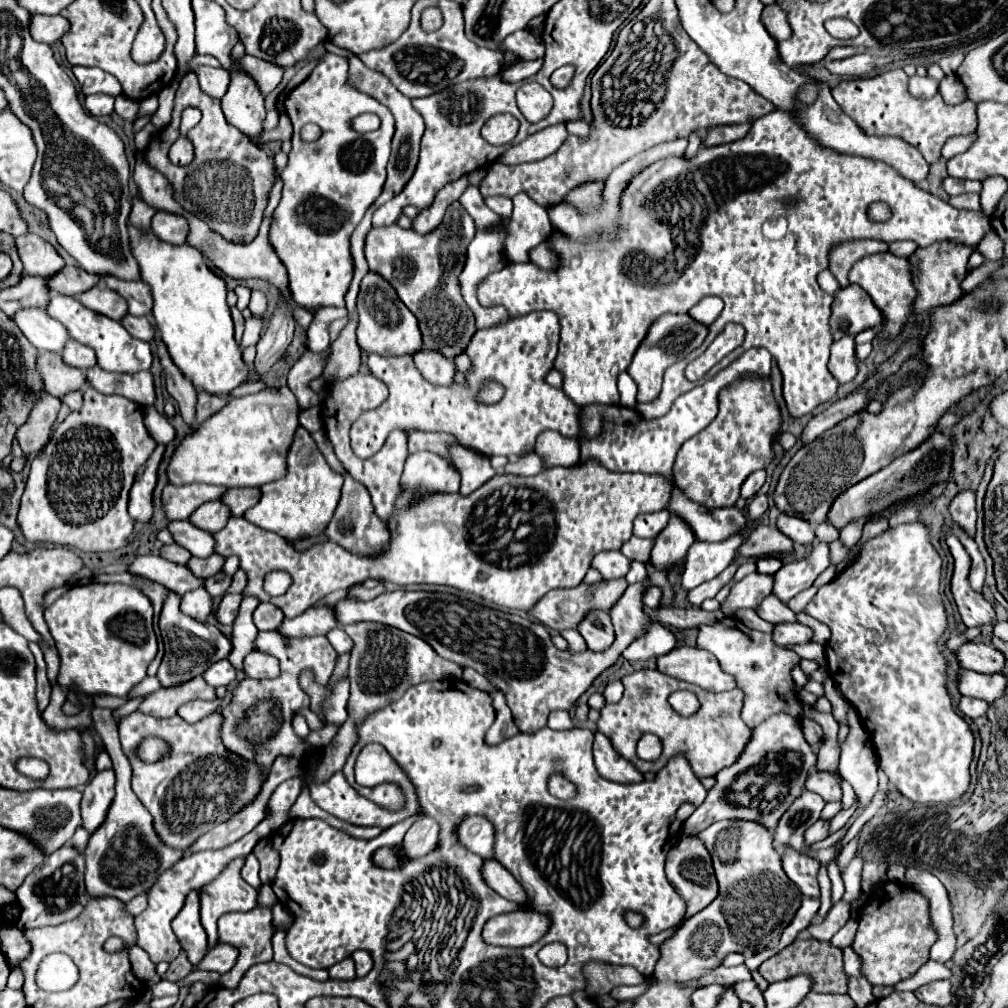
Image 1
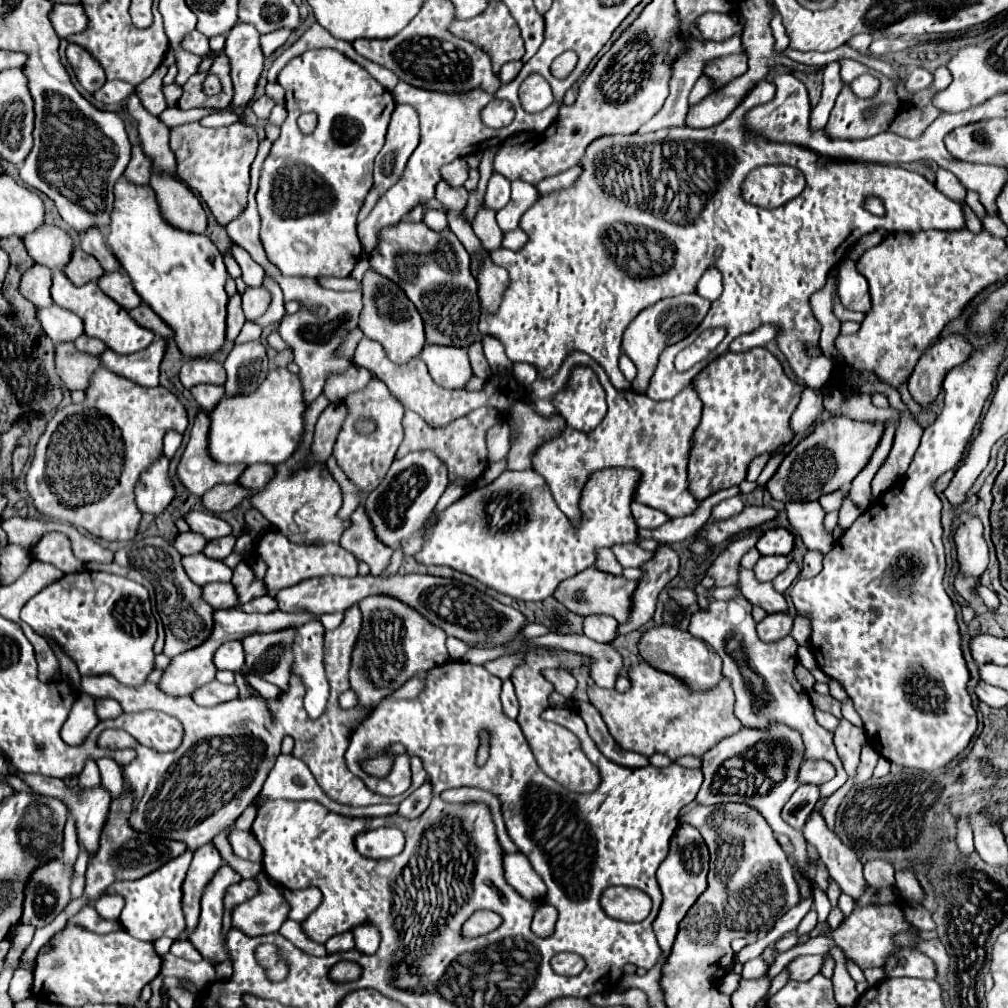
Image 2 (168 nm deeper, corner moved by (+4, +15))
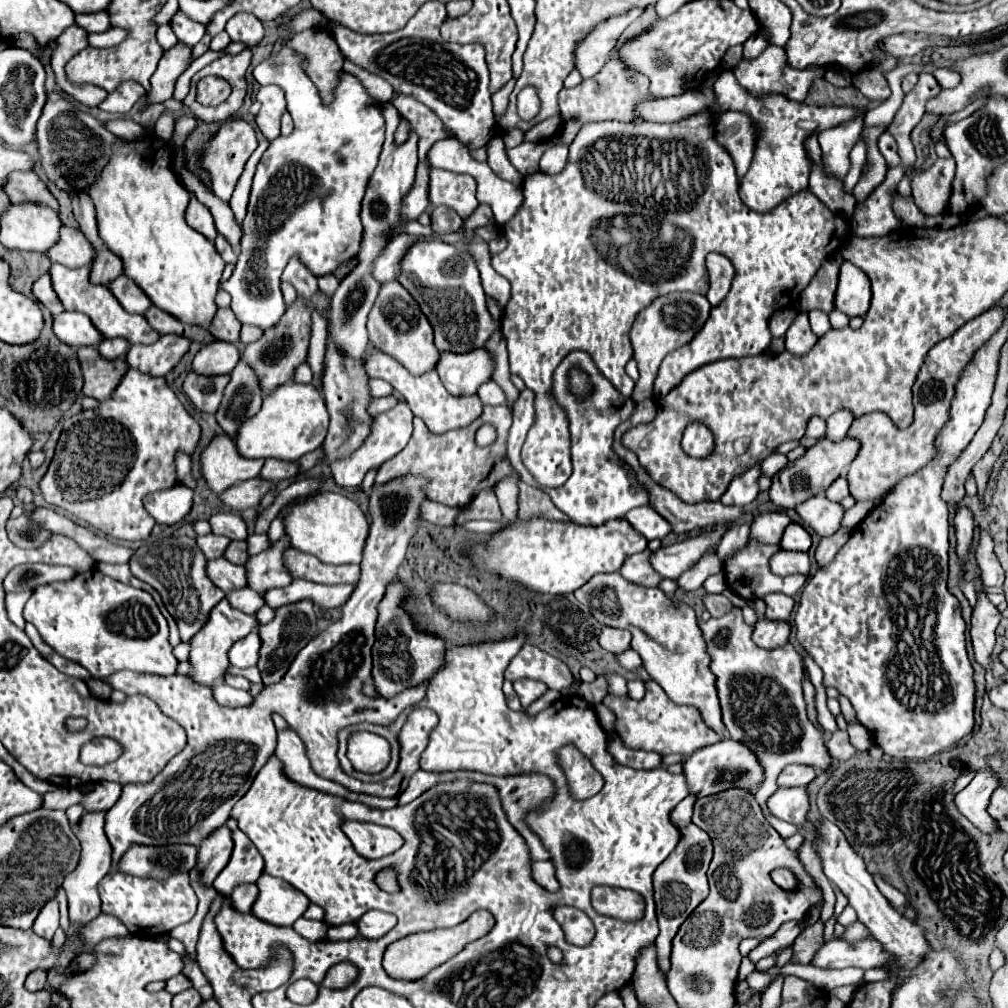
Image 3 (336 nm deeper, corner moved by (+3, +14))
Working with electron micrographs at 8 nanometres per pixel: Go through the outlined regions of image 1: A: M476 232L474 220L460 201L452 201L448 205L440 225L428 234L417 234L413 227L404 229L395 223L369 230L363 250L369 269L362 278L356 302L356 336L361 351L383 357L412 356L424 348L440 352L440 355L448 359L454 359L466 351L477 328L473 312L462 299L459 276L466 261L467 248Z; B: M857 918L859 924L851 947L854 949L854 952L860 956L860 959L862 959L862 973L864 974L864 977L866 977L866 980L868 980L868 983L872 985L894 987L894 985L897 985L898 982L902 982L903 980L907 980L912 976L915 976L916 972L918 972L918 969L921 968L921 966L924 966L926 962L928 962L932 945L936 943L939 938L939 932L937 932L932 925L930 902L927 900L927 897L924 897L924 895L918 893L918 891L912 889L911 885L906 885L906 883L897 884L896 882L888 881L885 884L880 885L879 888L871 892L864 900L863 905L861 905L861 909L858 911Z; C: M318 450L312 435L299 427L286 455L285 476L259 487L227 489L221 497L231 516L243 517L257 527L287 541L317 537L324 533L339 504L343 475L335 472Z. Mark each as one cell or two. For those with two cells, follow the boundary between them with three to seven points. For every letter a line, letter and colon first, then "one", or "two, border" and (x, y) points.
A: two, border (368, 270), (375, 271), (382, 276), (394, 288), (399, 299), (417, 319), (423, 347)
B: one
C: two, border (259, 487), (260, 496), (258, 501), (243, 516)

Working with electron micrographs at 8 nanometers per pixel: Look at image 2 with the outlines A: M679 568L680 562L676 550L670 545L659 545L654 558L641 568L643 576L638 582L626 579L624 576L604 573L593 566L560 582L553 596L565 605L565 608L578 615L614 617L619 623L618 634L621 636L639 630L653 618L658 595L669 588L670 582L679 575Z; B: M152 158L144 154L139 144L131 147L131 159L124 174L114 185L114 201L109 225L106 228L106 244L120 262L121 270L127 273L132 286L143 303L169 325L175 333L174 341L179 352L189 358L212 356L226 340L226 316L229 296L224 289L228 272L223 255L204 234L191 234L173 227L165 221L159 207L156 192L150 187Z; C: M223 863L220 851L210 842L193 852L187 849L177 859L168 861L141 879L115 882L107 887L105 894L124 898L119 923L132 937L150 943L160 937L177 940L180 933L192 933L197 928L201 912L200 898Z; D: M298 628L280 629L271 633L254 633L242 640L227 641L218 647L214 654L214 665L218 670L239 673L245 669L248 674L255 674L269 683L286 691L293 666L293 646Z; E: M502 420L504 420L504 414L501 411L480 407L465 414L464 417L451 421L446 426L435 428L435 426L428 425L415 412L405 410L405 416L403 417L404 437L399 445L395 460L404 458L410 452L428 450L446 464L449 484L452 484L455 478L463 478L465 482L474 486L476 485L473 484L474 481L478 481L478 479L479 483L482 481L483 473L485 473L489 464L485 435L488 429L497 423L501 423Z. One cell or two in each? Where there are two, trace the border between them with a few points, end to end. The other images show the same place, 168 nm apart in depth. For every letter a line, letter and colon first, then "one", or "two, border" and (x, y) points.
A: two, border (637, 582), (632, 593), (629, 621), (619, 624)
B: two, border (122, 176), (125, 176), (135, 184), (148, 184)
C: two, border (193, 852), (192, 860), (181, 884), (182, 911), (185, 922), (184, 928), (186, 930)
D: two, border (241, 640), (244, 654), (244, 668)
E: one

